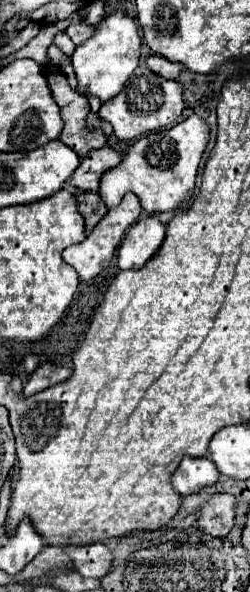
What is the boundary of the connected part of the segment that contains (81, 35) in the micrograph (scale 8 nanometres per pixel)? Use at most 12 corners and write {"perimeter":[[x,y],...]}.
{"perimeter":[[75,23],[65,29],[75,45],[87,41],[95,27]]}

